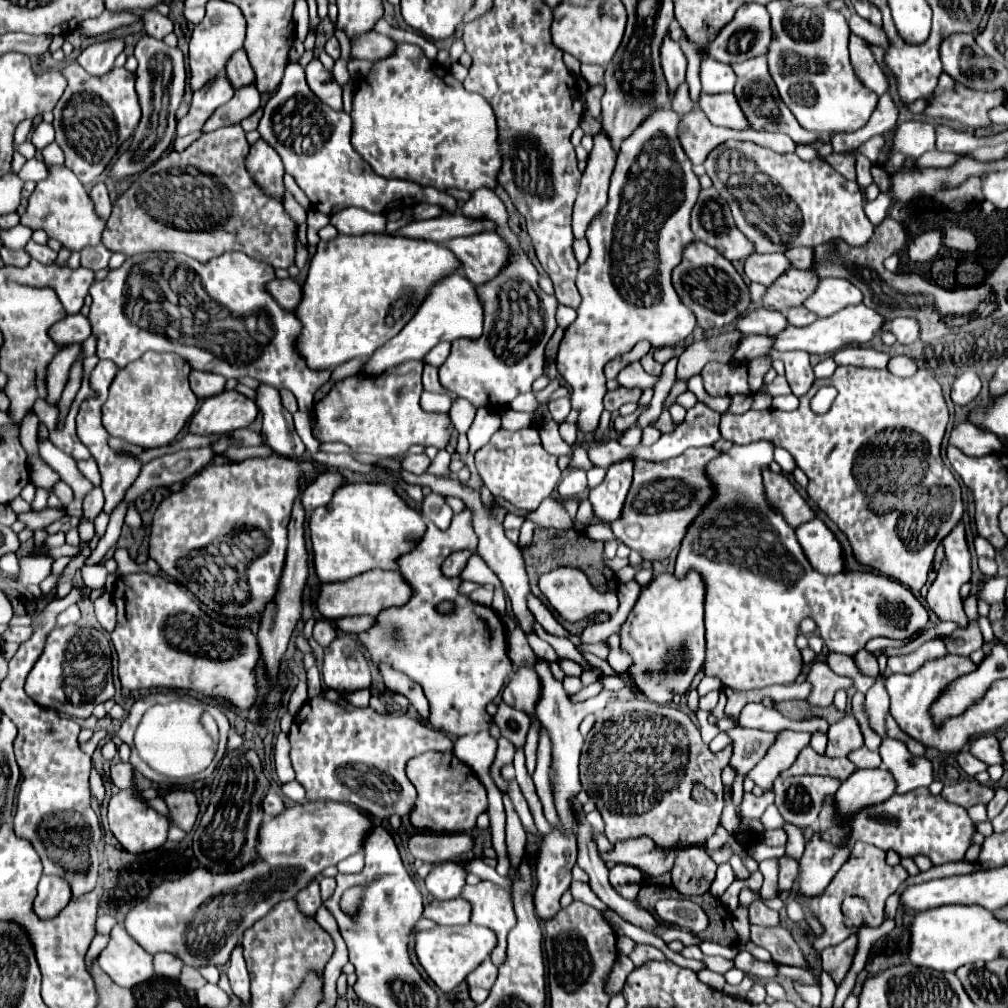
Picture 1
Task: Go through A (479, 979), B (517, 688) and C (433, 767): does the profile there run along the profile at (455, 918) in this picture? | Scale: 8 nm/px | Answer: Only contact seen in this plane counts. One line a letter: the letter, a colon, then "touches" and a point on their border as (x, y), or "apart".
A: apart
B: apart
C: apart

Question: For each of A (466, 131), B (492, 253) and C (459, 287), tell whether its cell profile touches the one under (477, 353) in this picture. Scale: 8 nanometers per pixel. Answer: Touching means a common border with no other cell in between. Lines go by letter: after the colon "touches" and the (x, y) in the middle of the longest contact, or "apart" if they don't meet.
A: touches (483, 186)
B: touches (507, 264)
C: touches (482, 323)

